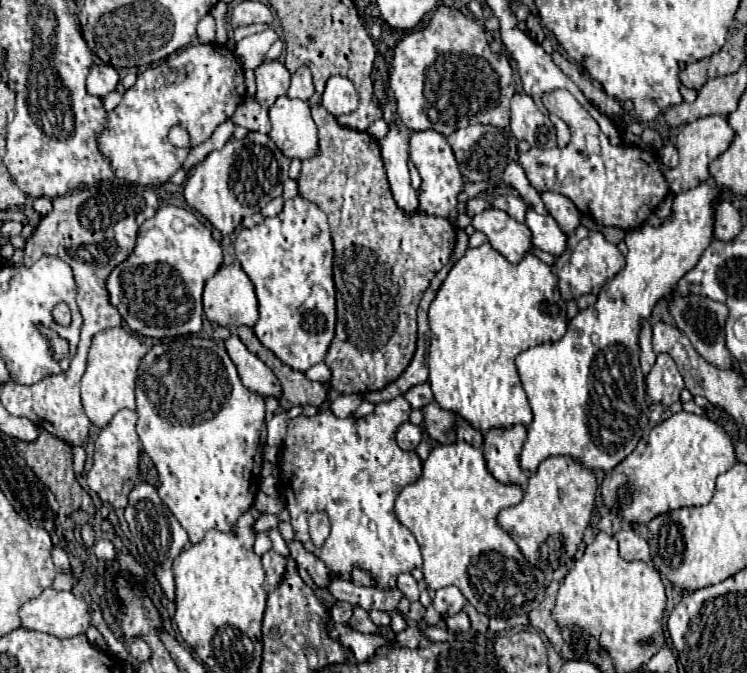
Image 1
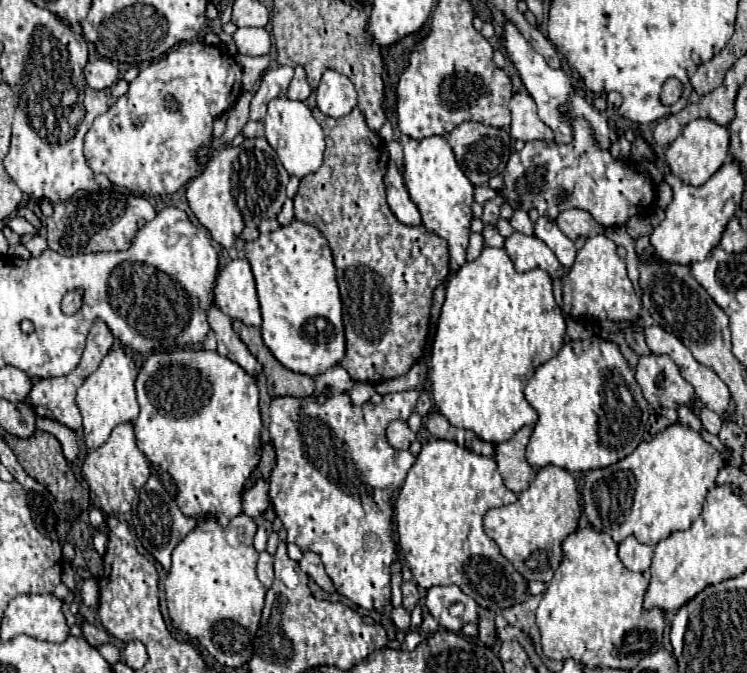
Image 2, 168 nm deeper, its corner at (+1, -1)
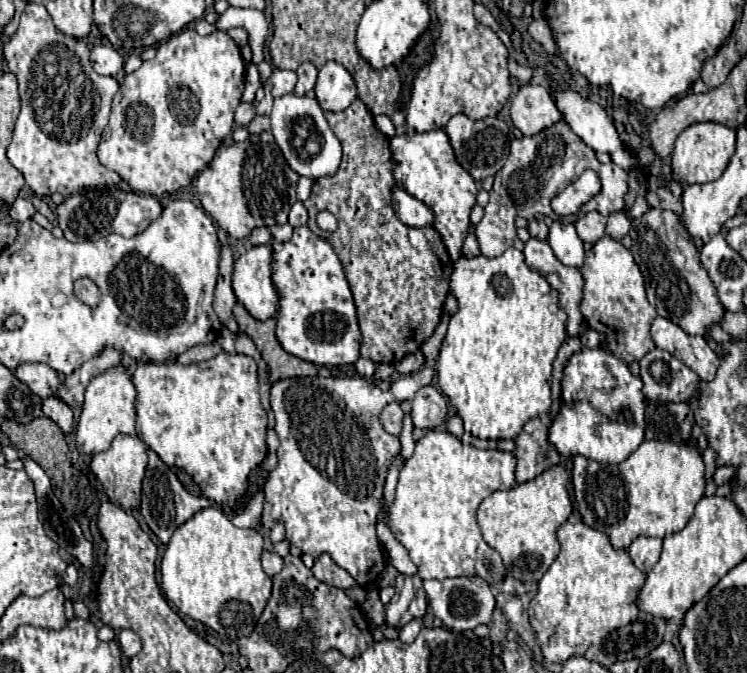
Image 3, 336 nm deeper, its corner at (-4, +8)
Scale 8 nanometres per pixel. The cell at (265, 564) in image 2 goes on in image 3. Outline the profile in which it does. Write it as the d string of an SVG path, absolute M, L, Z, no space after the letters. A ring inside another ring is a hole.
M263 551L261 563L263 563L263 571L265 571L269 577L277 575L277 573L283 569L283 559L281 559L277 553L273 553L273 551Z

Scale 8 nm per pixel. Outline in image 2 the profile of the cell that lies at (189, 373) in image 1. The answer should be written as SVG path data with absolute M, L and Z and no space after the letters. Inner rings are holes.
M184 348L172 352L154 352L142 364L136 378L136 394L140 416L134 422L138 448L154 464L166 470L178 486L176 504L184 516L194 516L196 526L206 520L216 520L228 526L232 518L242 514L242 492L260 462L260 410L258 386L236 362L204 348Z

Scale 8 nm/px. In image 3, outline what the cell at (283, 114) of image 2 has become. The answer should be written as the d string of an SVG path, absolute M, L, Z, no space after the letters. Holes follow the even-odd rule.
M283 95L273 103L271 111L271 133L281 147L283 157L287 159L289 167L309 179L321 179L327 175L337 173L341 163L341 143L327 125L323 109L319 107L317 99L313 97L299 97L299 95Z

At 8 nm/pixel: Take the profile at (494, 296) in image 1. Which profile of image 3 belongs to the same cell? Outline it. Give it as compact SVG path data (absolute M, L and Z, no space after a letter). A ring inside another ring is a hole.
M509 247L495 259L483 255L457 259L449 291L457 297L459 311L449 319L449 329L437 357L439 387L461 415L467 433L479 439L515 439L529 419L551 409L551 365L567 337L567 315L559 305L559 295L545 277L525 265L523 253L515 247Z

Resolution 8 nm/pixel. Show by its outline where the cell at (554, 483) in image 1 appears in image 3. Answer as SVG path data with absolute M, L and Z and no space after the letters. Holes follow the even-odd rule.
M555 465L533 481L491 493L477 509L477 523L485 543L501 555L507 573L523 581L527 587L533 587L559 555L555 533L573 511L567 493L567 479L567 471L561 465Z

